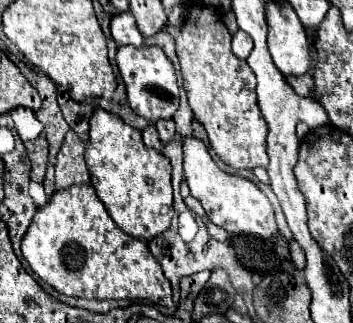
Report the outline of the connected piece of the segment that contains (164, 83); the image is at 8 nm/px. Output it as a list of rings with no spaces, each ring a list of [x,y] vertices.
[[[150,45],[118,47],[116,65],[126,83],[128,103],[136,115],[146,117],[150,123],[154,123],[158,119],[170,119],[176,113],[178,109],[176,73],[174,73],[172,61],[164,55],[160,47],[150,47]]]

